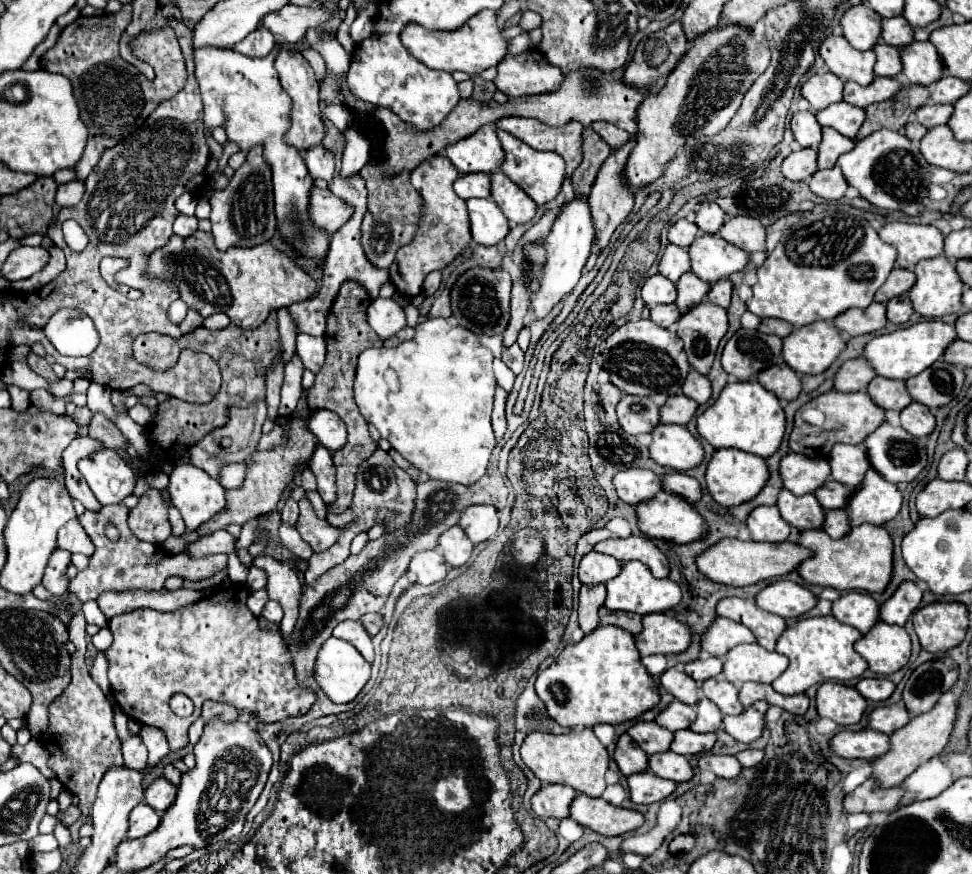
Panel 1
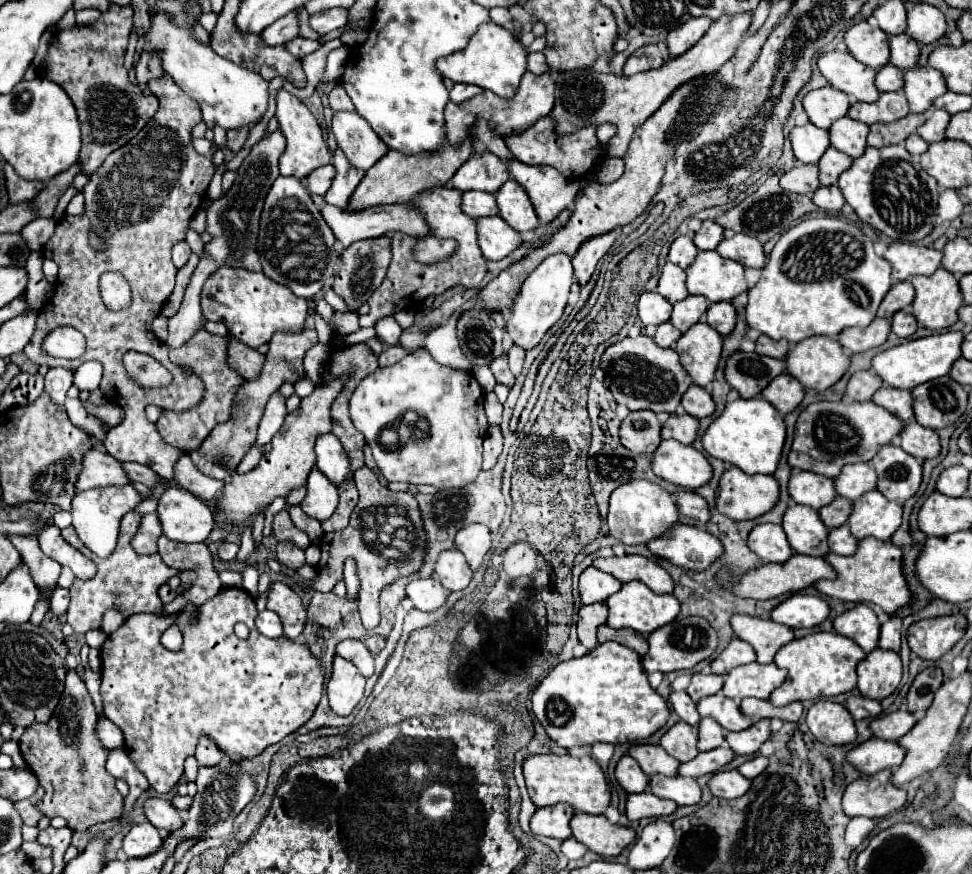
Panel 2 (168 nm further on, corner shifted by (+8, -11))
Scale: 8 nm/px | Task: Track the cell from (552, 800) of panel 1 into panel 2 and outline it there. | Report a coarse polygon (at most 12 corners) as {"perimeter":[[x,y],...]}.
{"perimeter":[[566,803],[536,809],[534,835],[570,839],[574,809]]}

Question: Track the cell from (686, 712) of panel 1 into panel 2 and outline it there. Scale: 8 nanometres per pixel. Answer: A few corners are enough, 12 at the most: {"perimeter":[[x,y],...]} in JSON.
{"perimeter":[[676,723],[660,745],[686,763],[700,751],[698,729]]}

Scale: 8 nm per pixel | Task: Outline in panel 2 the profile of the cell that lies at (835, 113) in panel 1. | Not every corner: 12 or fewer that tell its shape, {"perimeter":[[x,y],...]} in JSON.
{"perimeter":[[850,117],[830,127],[832,147],[856,159],[866,151],[868,125]]}

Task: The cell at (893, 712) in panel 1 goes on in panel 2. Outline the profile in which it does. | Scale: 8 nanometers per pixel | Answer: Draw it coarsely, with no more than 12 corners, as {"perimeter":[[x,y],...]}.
{"perimeter":[[908,709],[872,719],[876,737],[898,741],[916,725]]}

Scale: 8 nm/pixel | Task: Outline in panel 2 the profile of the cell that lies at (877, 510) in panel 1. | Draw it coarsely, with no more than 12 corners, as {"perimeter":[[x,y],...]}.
{"perimeter":[[880,491],[854,503],[848,527],[856,539],[888,541],[902,505]]}

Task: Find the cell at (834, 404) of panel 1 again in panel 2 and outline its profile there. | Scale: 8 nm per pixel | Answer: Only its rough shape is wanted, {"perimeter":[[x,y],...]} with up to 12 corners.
{"perimeter":[[818,401],[788,463],[836,477],[904,423],[872,401]]}

